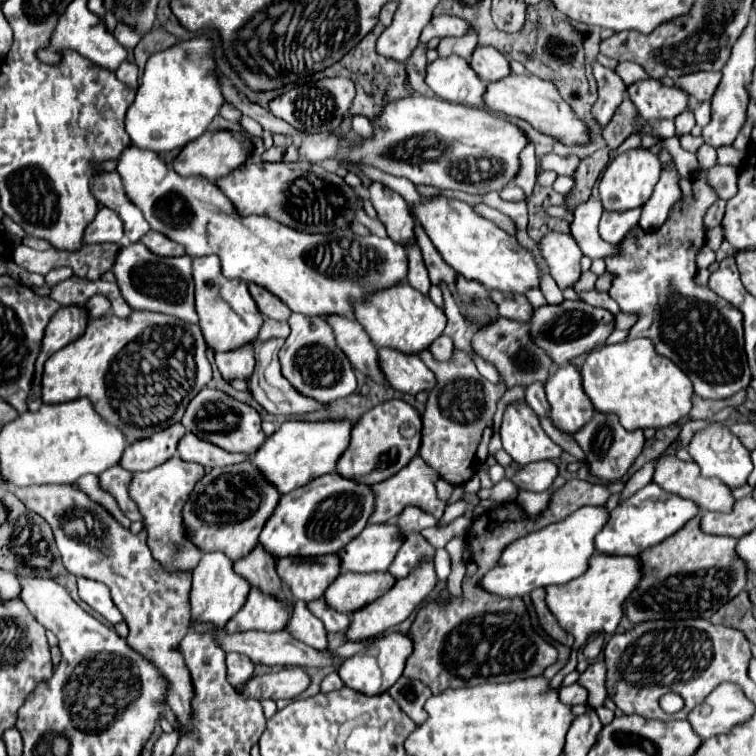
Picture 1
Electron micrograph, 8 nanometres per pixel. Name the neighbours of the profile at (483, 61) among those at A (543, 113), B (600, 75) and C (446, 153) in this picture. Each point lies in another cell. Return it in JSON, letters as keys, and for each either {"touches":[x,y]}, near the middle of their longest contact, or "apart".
{"A":{"touches":[498,80]},"B":"apart","C":"apart"}

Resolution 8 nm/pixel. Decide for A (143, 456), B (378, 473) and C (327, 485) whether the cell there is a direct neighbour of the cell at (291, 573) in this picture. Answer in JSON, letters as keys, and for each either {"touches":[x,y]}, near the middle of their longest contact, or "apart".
{"A":"apart","B":"apart","C":{"touches":[305,555]}}

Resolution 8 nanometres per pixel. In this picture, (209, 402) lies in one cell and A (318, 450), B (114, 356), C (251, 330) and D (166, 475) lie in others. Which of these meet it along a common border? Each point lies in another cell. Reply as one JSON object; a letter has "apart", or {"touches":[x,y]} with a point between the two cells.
{"A":{"touches":[259,446]},"B":{"touches":[189,401]},"C":"apart","D":"apart"}

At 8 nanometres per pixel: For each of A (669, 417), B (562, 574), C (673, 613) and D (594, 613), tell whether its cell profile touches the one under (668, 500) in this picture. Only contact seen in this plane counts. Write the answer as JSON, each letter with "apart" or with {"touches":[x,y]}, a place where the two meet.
{"A":"apart","B":{"touches":[599,532]},"C":{"touches":[669,536]},"D":{"touches":[616,554]}}

